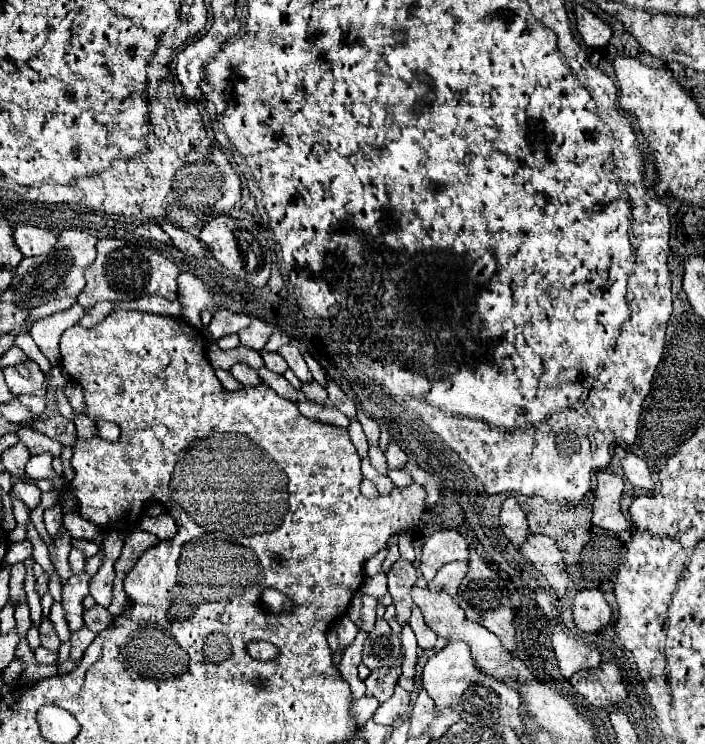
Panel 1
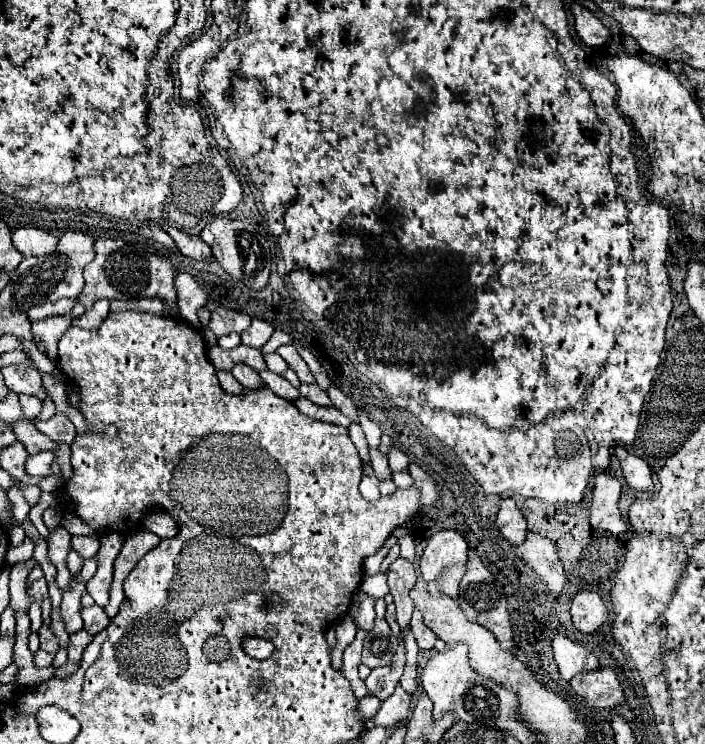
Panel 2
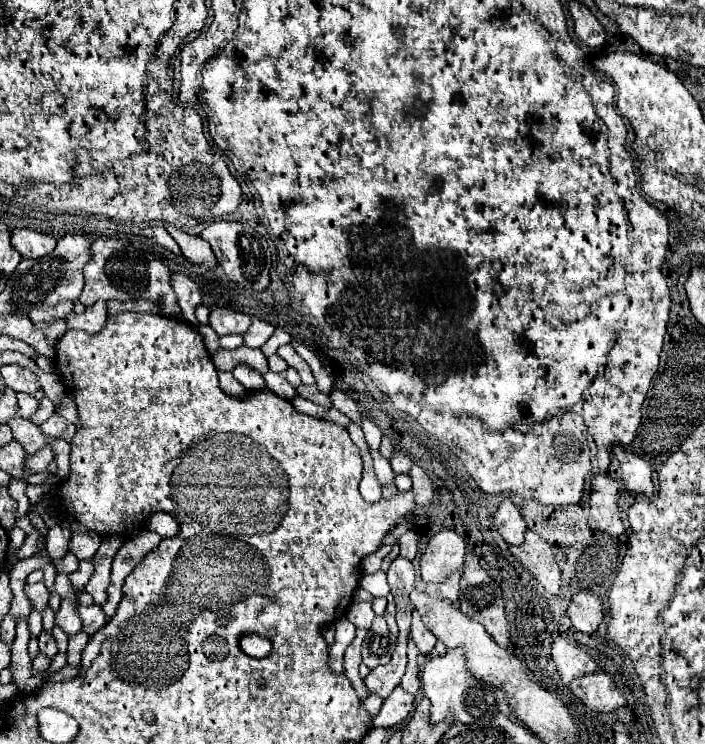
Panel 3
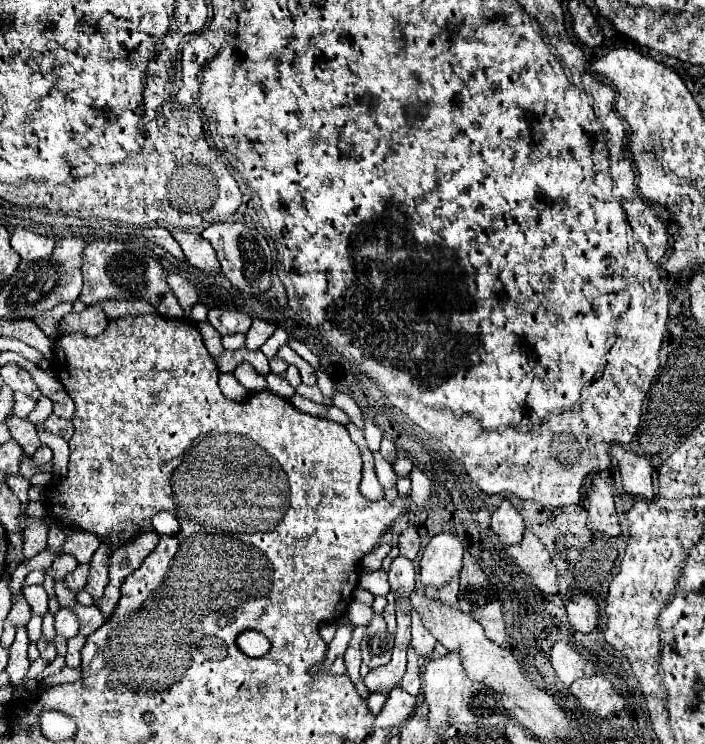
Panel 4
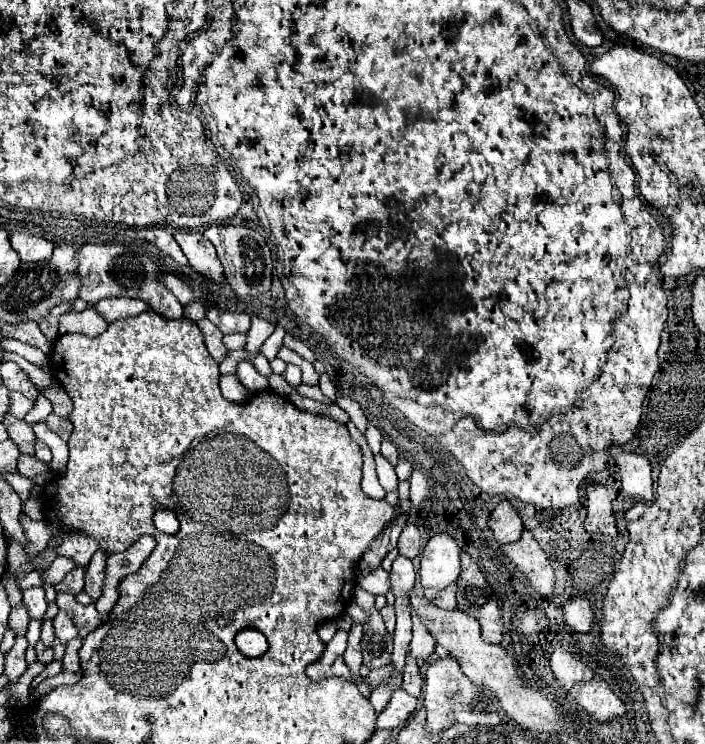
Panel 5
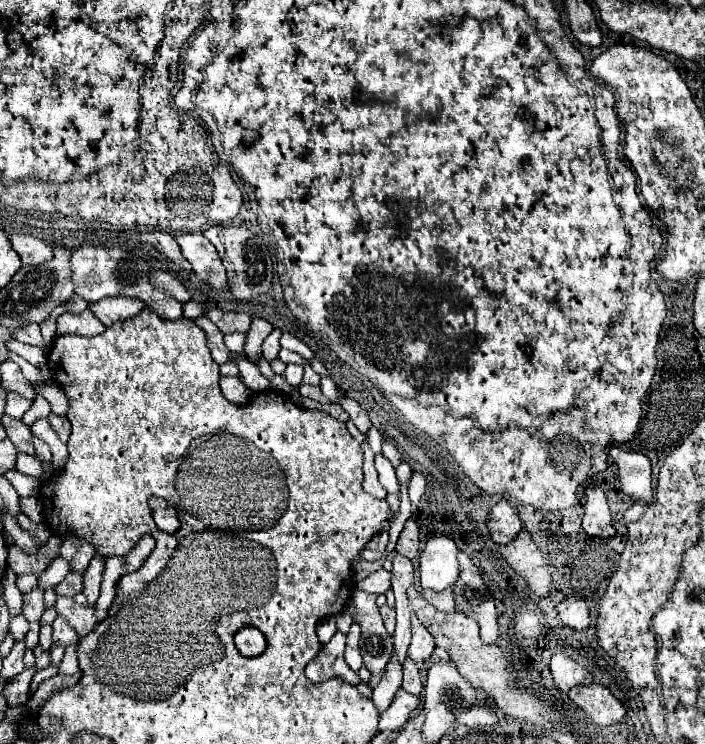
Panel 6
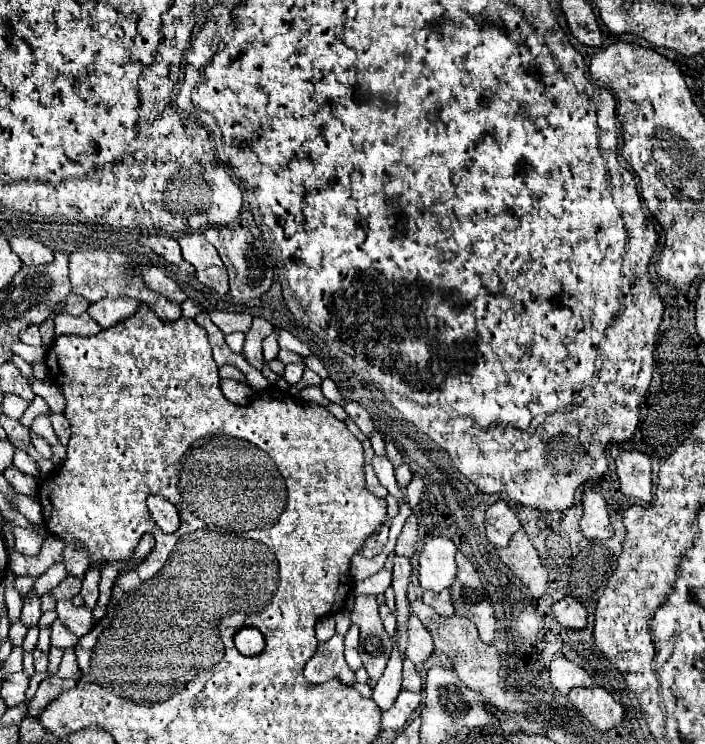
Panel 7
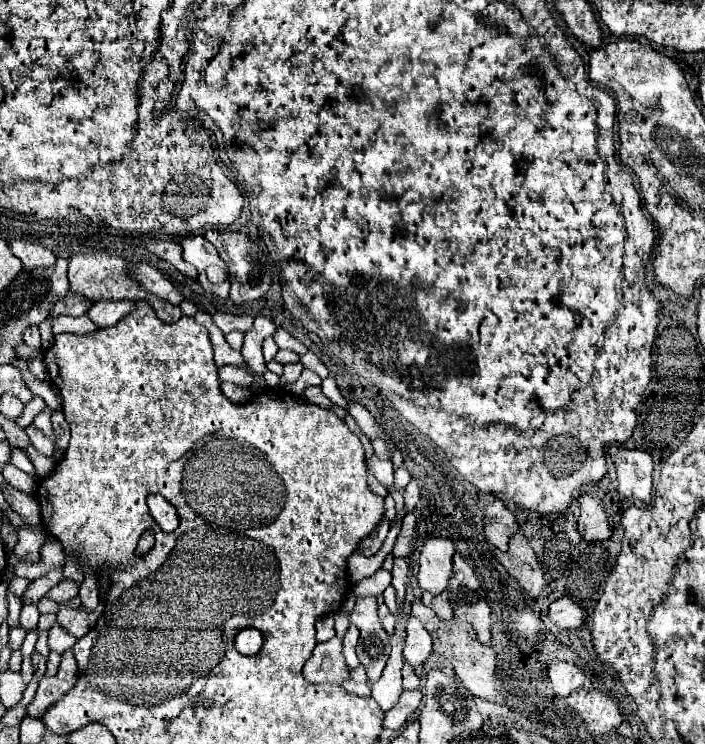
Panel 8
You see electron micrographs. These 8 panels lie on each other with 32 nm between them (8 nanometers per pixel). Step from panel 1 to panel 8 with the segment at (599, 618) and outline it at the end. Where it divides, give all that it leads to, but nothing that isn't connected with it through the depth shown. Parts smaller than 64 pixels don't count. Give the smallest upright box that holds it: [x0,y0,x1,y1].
[548,596,586,630]

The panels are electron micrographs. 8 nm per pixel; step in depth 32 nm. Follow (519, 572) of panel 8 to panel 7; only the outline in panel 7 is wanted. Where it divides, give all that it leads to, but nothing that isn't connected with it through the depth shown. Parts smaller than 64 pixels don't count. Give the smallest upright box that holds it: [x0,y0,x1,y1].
[500,530,548,598]

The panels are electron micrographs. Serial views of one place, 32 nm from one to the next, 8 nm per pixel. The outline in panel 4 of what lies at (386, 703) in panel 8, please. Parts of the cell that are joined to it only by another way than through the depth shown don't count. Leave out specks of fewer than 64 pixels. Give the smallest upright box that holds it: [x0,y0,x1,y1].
[368,692,388,714]

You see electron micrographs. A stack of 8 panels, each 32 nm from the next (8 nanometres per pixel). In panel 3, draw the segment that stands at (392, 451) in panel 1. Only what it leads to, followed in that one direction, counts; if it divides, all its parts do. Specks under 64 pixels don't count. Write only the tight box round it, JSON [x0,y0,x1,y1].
[390,452,412,474]

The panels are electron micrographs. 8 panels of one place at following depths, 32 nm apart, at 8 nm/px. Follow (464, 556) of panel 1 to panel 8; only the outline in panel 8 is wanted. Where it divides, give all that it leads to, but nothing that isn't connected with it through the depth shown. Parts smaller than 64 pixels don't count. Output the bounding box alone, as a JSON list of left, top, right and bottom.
[418,538,454,594]

